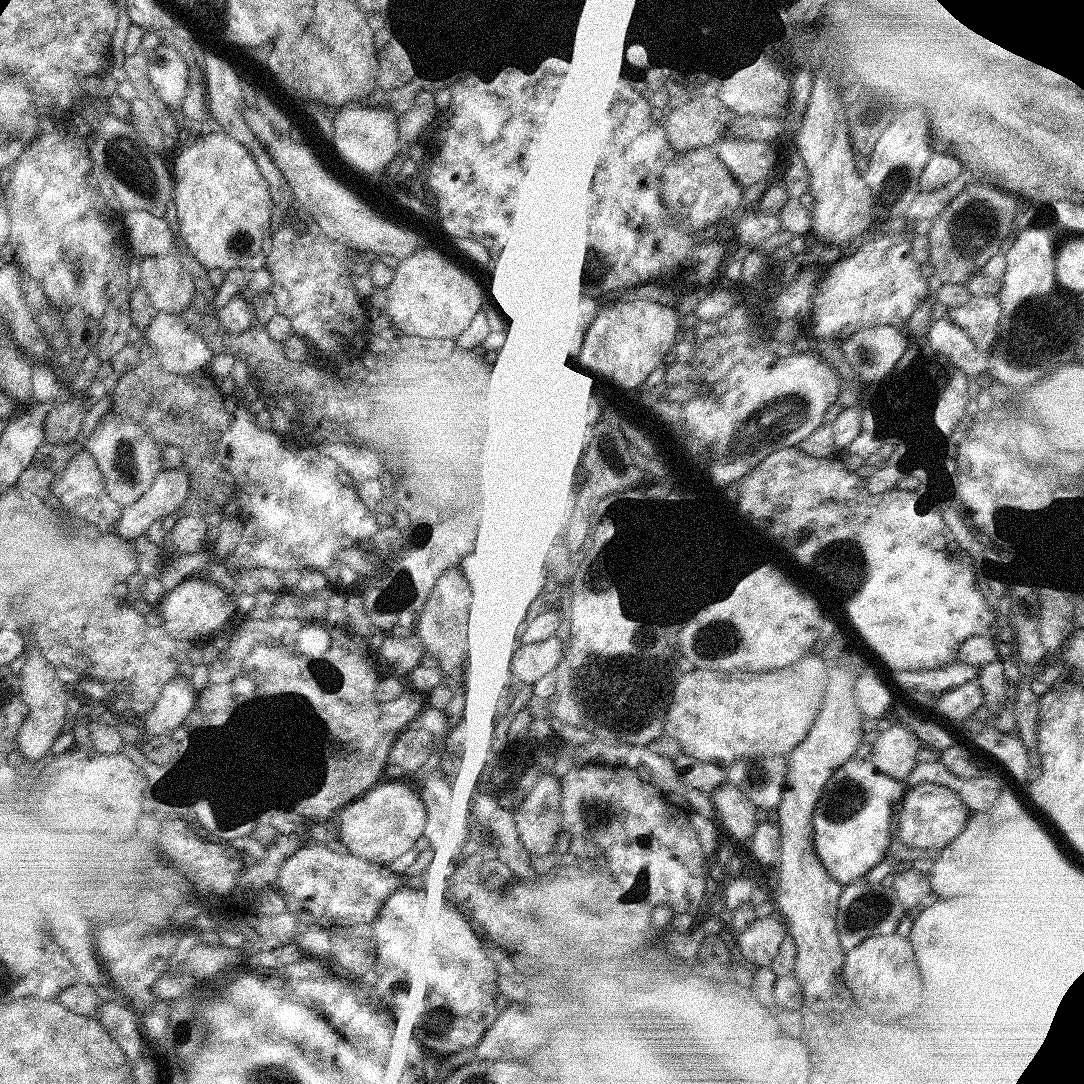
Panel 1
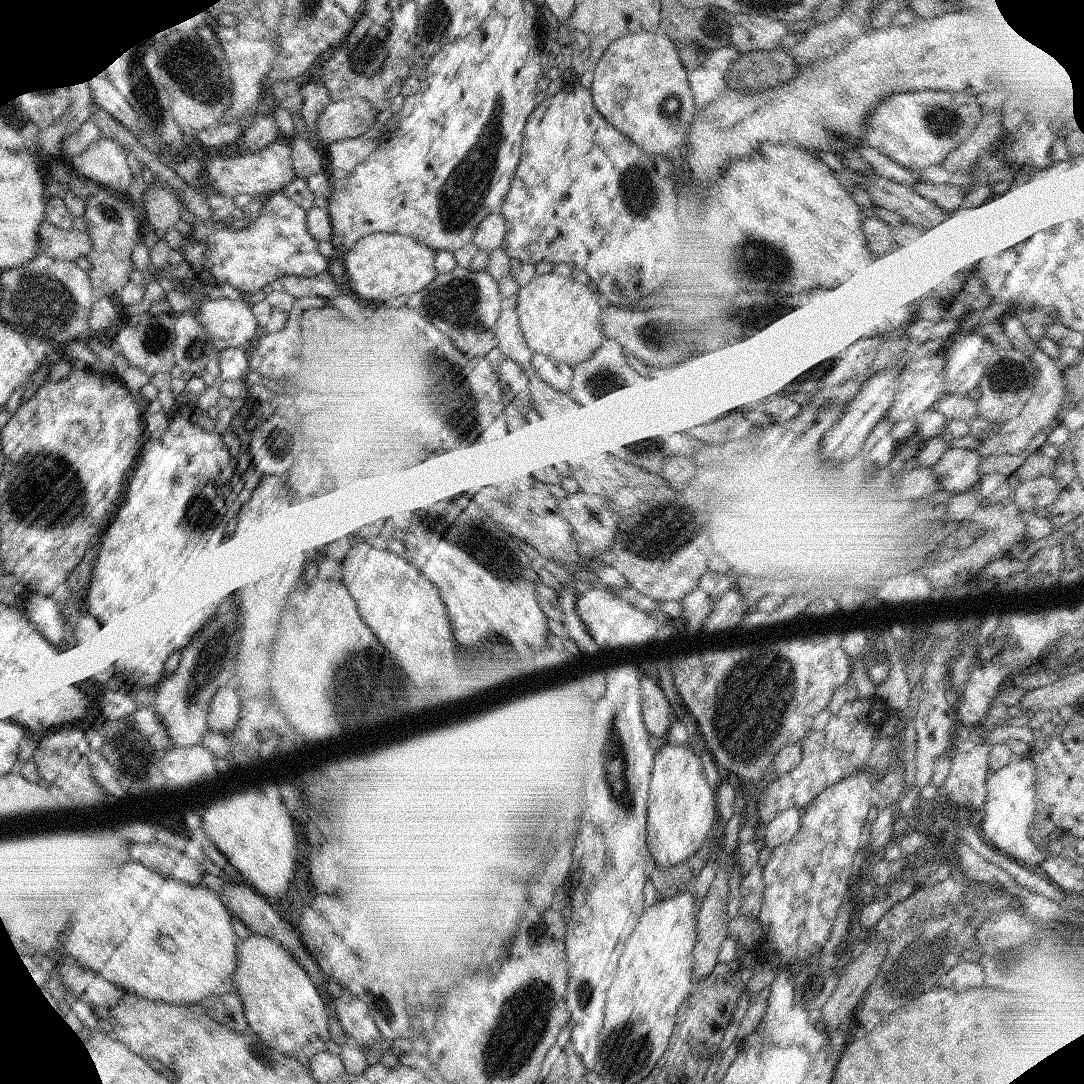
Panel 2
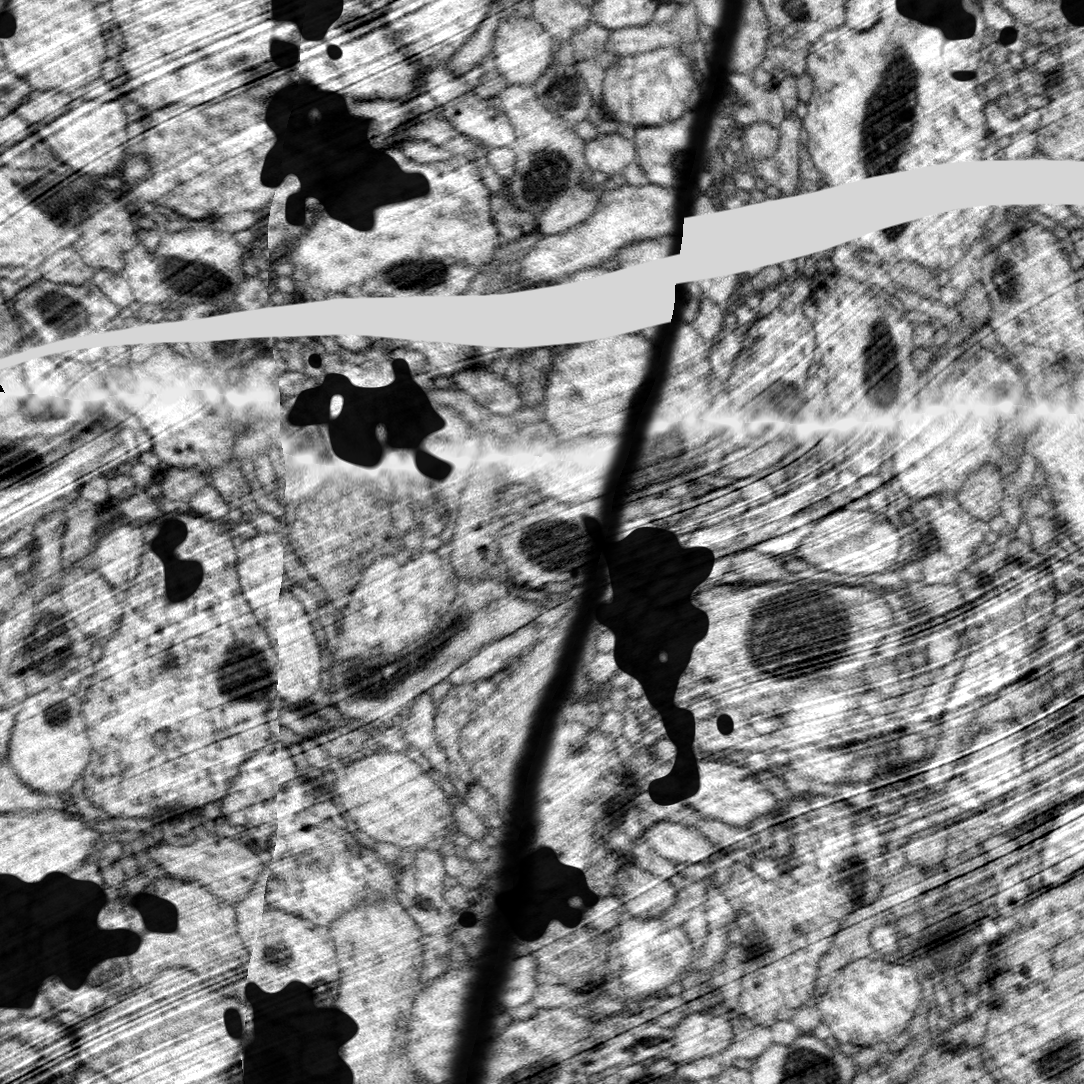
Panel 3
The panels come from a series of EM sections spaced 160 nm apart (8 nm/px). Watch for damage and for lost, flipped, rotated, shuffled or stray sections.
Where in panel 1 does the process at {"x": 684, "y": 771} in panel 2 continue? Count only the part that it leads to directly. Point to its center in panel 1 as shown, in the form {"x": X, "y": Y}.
{"x": 382, "y": 827}

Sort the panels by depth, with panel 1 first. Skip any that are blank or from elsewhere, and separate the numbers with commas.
1, 3, 2

